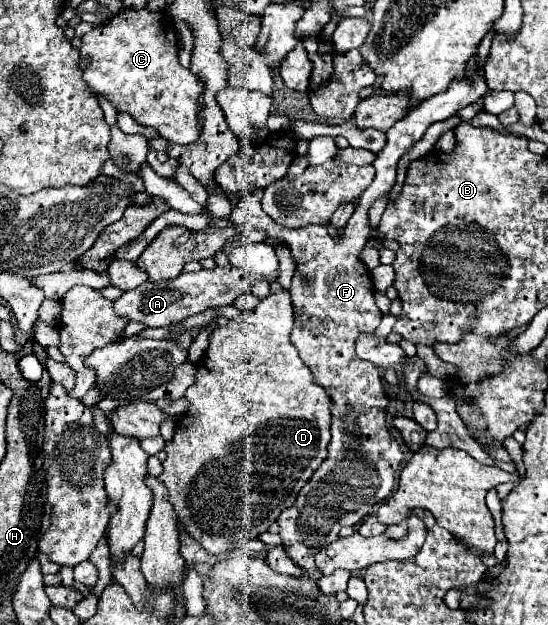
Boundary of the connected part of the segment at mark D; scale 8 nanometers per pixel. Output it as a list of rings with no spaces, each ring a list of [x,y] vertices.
[[[280,291],[276,295],[270,295],[270,297],[266,297],[264,301],[258,303],[258,309],[254,313],[238,315],[238,317],[230,319],[226,327],[216,327],[214,333],[210,335],[210,347],[206,349],[204,357],[196,365],[198,367],[196,369],[196,383],[186,391],[186,399],[188,399],[190,407],[178,417],[176,433],[174,433],[172,441],[166,443],[168,459],[163,462],[163,472],[158,476],[158,479],[168,489],[168,499],[174,505],[174,509],[176,511],[190,511],[190,515],[180,513],[180,517],[178,517],[180,523],[182,523],[180,529],[186,527],[186,531],[192,537],[196,537],[206,551],[212,551],[214,555],[230,551],[230,545],[234,541],[256,539],[260,533],[264,533],[274,521],[270,517],[278,519],[278,515],[284,509],[294,505],[294,501],[298,497],[298,491],[304,487],[304,483],[316,471],[316,467],[326,459],[326,453],[328,453],[326,447],[330,443],[330,409],[328,409],[330,399],[328,399],[326,391],[312,381],[312,373],[302,363],[298,363],[298,359],[300,359],[298,351],[290,343],[292,327],[294,327],[294,313],[292,313],[292,303],[290,303],[290,293],[288,291]]]

